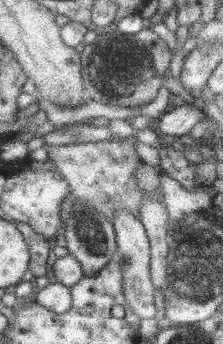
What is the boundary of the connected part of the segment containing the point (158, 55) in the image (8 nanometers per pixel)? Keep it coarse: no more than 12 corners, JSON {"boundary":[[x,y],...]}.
{"boundary":[[150,29],[81,53],[88,100],[150,103],[172,51]]}

